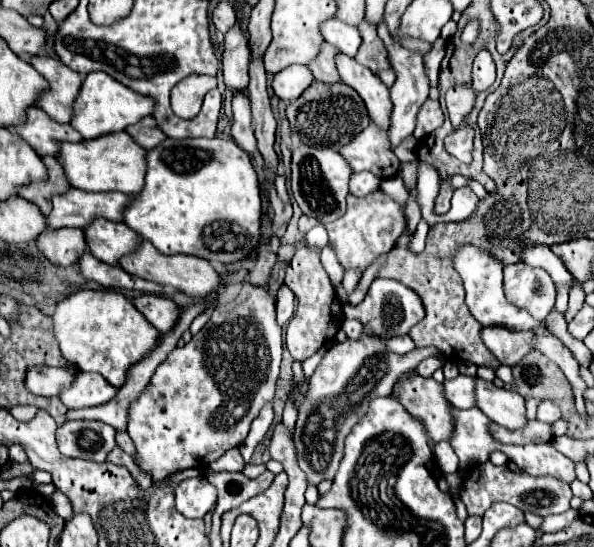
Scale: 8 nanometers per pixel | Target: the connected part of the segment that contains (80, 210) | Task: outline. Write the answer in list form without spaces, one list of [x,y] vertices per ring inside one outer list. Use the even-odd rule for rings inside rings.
[[[71,187],[65,195],[53,197],[53,211],[47,217],[47,227],[85,229],[97,217],[123,221],[123,211],[129,207],[131,199],[133,197],[125,193],[89,193]]]

